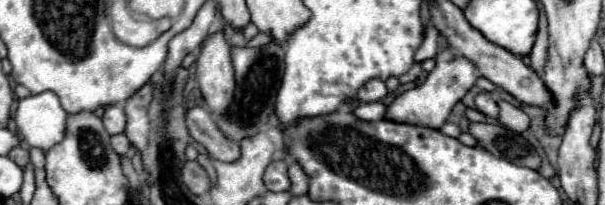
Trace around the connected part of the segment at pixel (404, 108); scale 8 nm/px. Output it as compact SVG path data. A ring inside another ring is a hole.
M443 46L435 58L435 68L429 72L427 80L421 86L397 96L393 100L393 104L389 104L385 118L393 120L393 122L409 122L415 126L441 128L445 124L445 120L449 118L451 108L471 90L471 86L475 86L477 78L479 78L479 74L477 74L477 66L473 66L473 62L469 62L463 56L455 56L449 50L449 46Z

